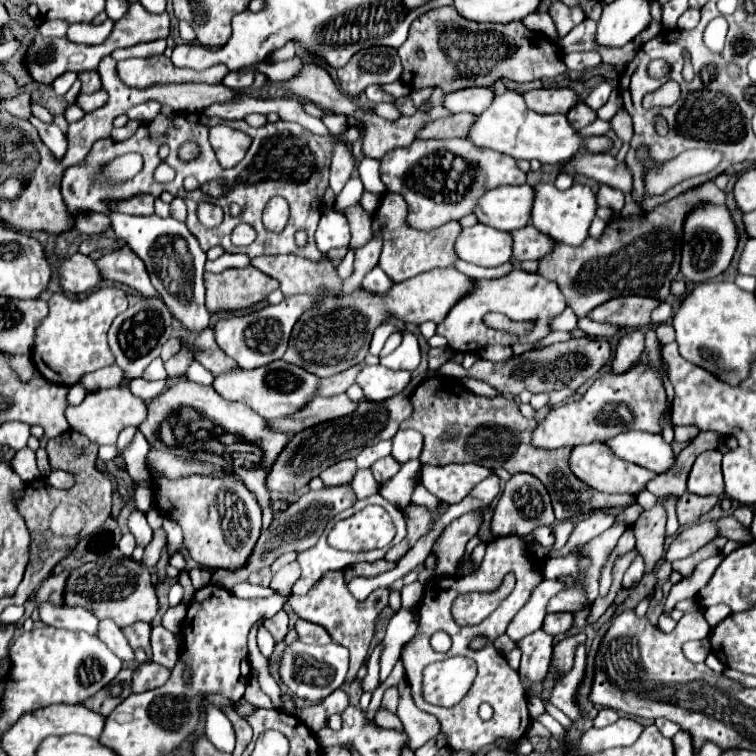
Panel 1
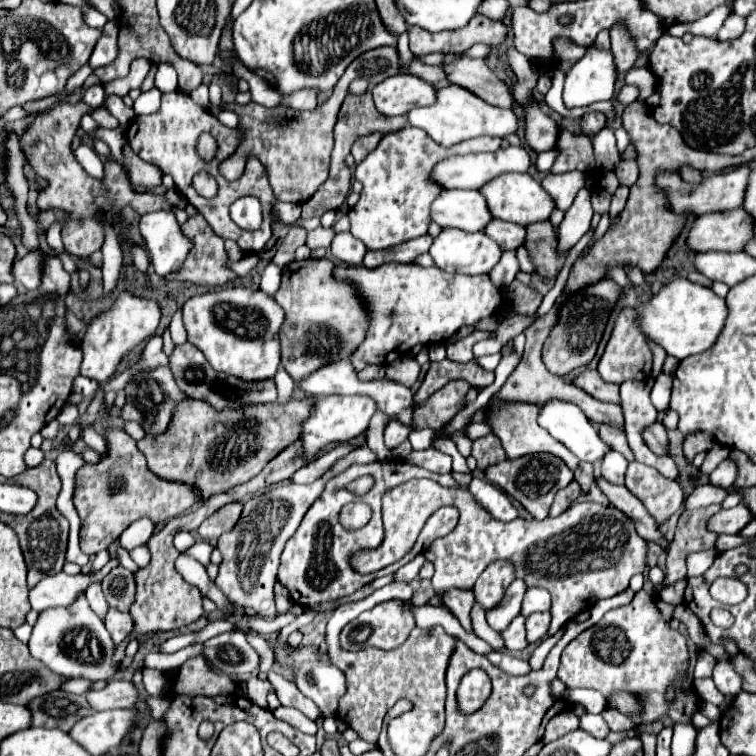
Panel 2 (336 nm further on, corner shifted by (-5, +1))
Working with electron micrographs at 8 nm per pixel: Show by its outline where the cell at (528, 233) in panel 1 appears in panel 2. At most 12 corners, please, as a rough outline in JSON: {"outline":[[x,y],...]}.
{"outline":[[490,219],[484,233],[502,251],[524,243],[526,229]]}

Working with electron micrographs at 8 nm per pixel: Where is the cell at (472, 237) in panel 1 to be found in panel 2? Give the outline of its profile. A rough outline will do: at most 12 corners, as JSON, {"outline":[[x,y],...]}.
{"outline":[[442,229],[430,247],[446,273],[482,275],[502,249],[484,233]]}

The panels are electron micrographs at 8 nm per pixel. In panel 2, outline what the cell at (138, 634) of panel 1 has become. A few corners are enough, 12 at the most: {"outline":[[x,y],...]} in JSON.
{"outline":[[110,607],[104,625],[112,641],[130,635],[134,623],[128,613]]}

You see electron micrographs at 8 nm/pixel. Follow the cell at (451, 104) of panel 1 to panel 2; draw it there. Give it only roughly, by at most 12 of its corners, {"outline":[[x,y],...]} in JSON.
{"outline":[[414,75],[372,89],[382,115],[432,105],[436,91]]}

